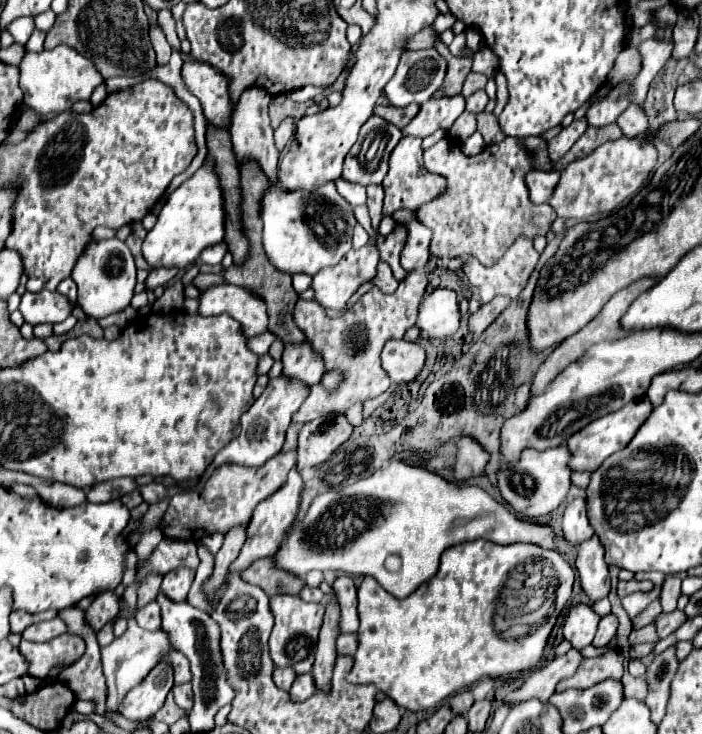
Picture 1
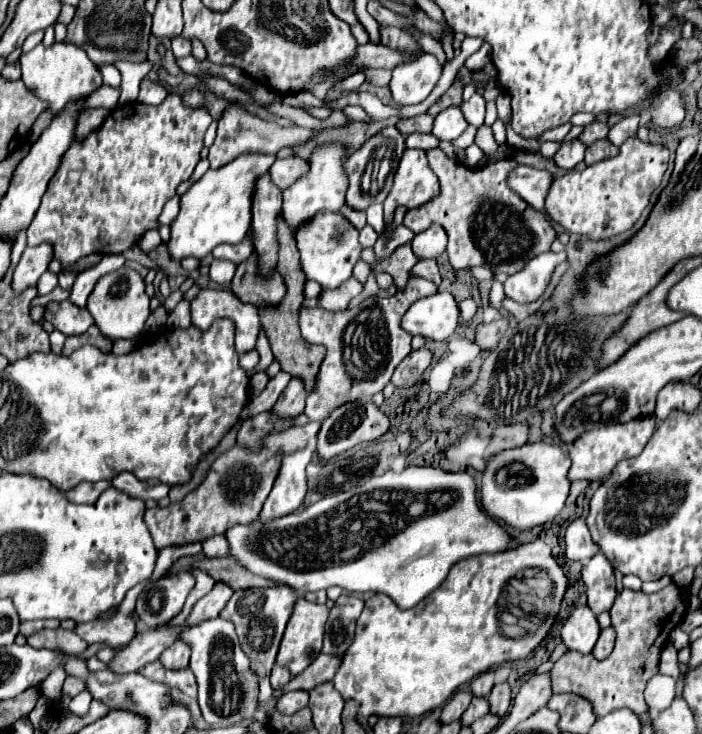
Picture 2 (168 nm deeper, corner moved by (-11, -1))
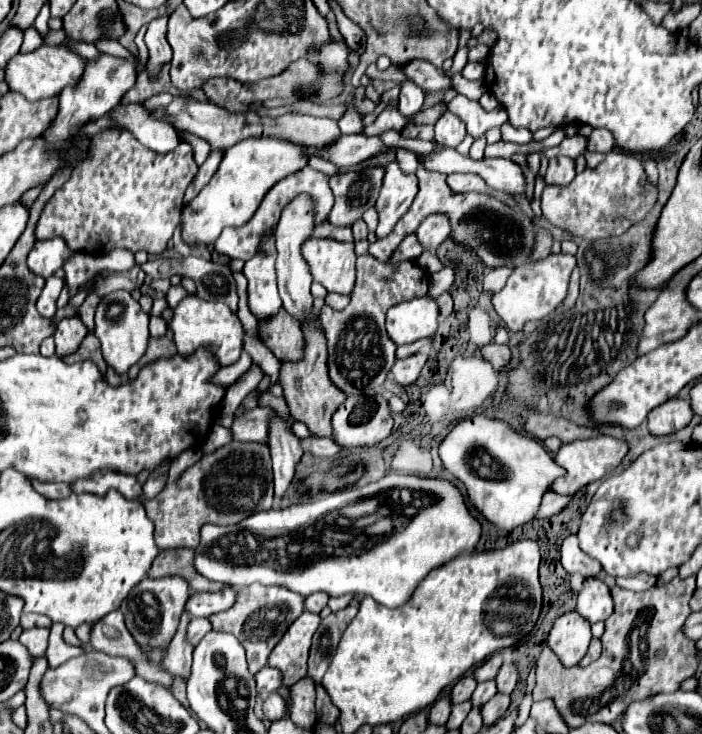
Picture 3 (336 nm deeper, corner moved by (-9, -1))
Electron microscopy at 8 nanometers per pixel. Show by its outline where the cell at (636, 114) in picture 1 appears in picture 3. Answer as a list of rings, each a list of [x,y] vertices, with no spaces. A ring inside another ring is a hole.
[[[594,129],[588,137],[588,149],[590,151],[600,151],[600,153],[610,153],[616,147],[614,135],[608,129]]]

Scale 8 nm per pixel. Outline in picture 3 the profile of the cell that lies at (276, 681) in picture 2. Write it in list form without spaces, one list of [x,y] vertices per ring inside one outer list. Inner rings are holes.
[[[264,667],[256,675],[256,685],[258,685],[258,691],[262,695],[268,695],[268,693],[276,691],[282,685],[282,673],[276,667]]]

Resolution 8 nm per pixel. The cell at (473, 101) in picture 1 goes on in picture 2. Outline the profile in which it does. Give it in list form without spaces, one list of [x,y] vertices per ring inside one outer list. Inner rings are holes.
[[[478,93],[472,95],[468,101],[462,101],[460,109],[462,109],[462,113],[470,125],[480,127],[484,123],[484,105],[486,105],[486,101]]]

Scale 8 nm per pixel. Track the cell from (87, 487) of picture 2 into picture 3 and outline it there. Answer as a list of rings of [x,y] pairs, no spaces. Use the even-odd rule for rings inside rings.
[[[32,481],[32,485],[34,485],[36,491],[46,495],[48,499],[64,499],[66,495],[74,493],[74,491],[70,491],[68,483],[40,483],[40,481]]]

